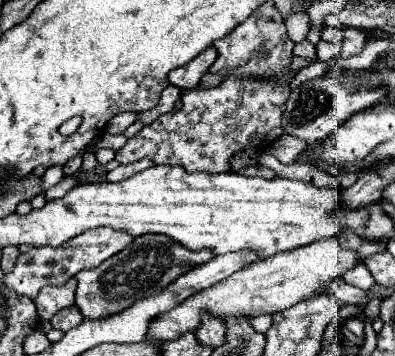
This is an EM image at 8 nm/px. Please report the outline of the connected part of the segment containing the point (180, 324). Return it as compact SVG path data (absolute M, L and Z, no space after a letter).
M337 238L317 240L303 248L297 248L291 252L279 252L271 258L257 260L245 266L243 270L235 272L227 280L189 296L183 304L179 304L171 312L153 320L147 332L147 340L175 340L185 332L195 332L195 328L201 324L203 314L213 314L219 318L225 318L229 314L243 314L249 318L267 314L267 312L275 314L279 310L285 310L301 300L307 300L323 292L329 280L341 276L343 272L353 268L357 262L359 260L353 258L353 252L343 248Z

